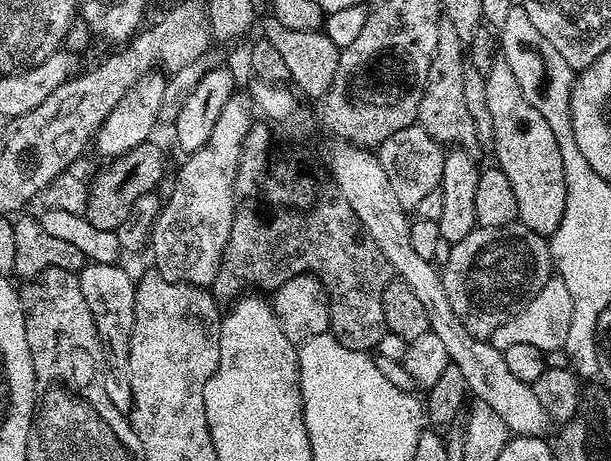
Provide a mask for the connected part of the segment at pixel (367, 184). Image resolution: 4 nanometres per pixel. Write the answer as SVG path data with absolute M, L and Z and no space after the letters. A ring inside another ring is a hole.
M353 145L338 150L337 154L330 157L329 164L336 192L351 205L370 239L383 251L394 274L405 281L407 287L415 291L419 303L423 303L429 316L429 332L434 333L443 343L449 356L449 364L459 367L466 390L472 396L474 393L477 401L487 403L487 407L491 407L491 411L495 411L495 415L503 419L510 434L519 437L545 437L551 428L551 422L547 411L543 411L543 405L536 398L532 385L523 383L523 379L518 379L507 368L507 359L502 350L496 349L488 340L473 337L471 331L467 331L467 327L459 323L459 315L451 311L451 299L443 287L438 266L433 261L419 259L415 247L411 247L410 214L403 203L399 203L399 198L387 179L387 171L383 171L376 152Z

